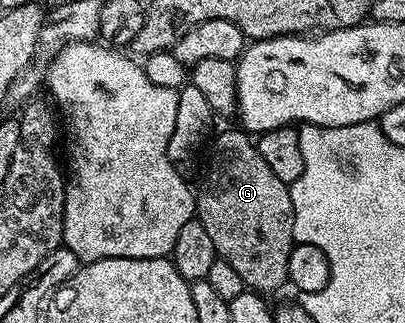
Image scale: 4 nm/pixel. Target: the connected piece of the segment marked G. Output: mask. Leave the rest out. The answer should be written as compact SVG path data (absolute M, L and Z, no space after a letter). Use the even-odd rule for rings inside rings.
M235 130L211 140L212 160L200 191L198 187L195 218L210 233L217 256L238 272L245 288L269 293L288 283L288 262L294 246L292 193L289 184L278 181L270 165L262 161L255 142L243 130Z

